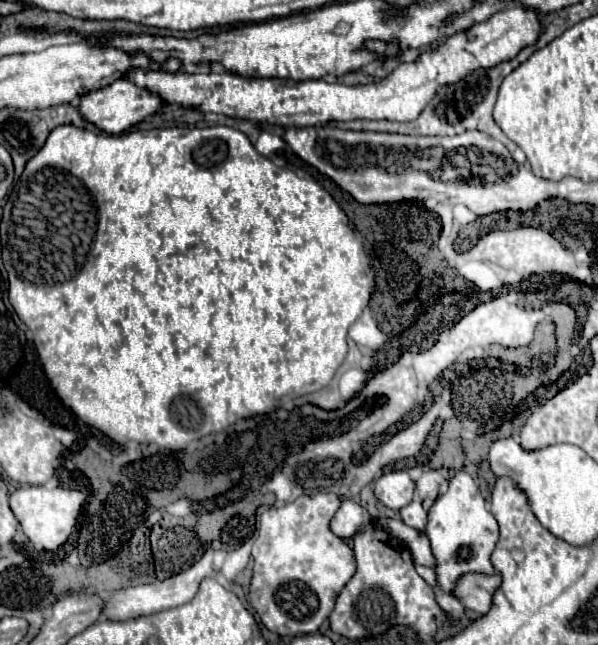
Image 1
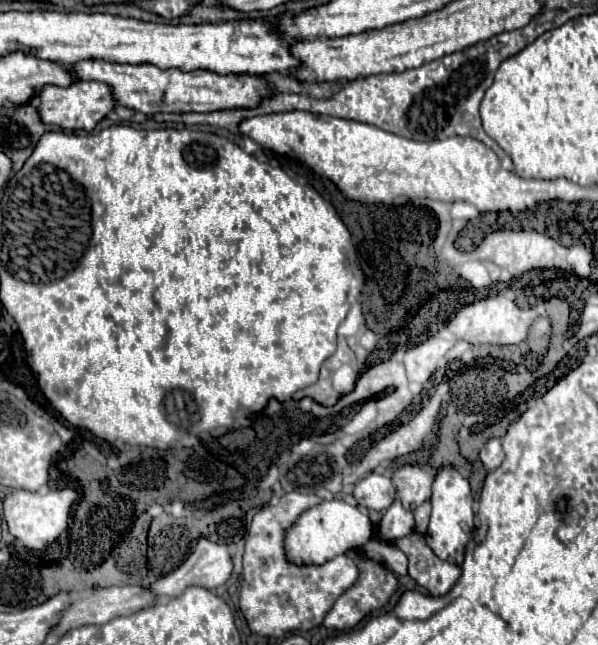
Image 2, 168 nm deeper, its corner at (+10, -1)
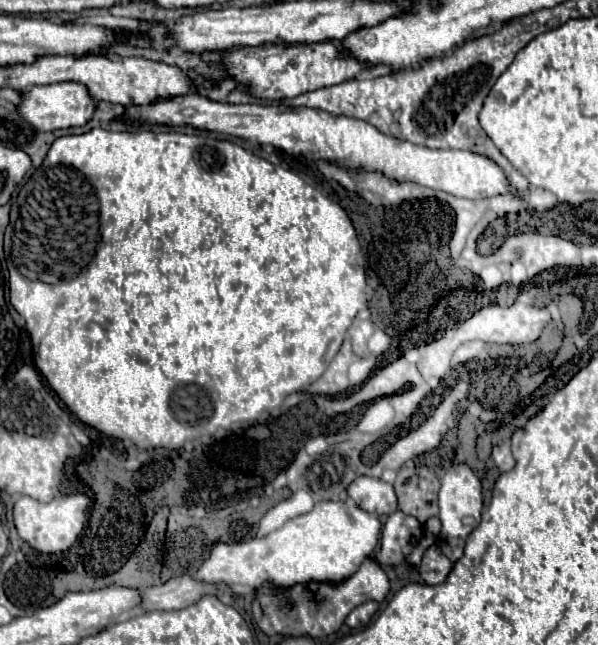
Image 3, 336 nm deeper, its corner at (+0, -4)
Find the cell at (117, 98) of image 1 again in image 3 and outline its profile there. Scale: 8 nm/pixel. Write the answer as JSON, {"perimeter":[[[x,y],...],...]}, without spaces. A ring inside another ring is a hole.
{"perimeter":[[[52,83],[52,85],[36,85],[22,93],[22,105],[18,107],[20,115],[34,125],[38,131],[56,131],[56,129],[68,129],[68,127],[82,127],[86,125],[94,111],[96,101],[86,93],[84,85],[78,83]]]}

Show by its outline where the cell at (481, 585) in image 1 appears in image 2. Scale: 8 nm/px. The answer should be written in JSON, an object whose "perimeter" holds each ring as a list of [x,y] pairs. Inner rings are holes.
{"perimeter":[[[418,532],[400,538],[400,542],[392,542],[392,546],[400,548],[408,556],[408,574],[432,596],[444,596],[460,578],[460,568],[440,560]]]}

